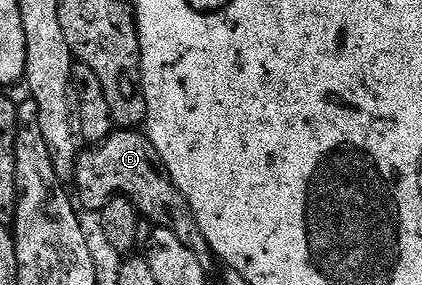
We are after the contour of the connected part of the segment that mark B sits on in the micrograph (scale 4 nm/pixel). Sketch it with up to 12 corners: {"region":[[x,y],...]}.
{"region":[[116,129],[81,150],[75,198],[129,199],[153,228],[213,262],[190,201],[147,134]]}

